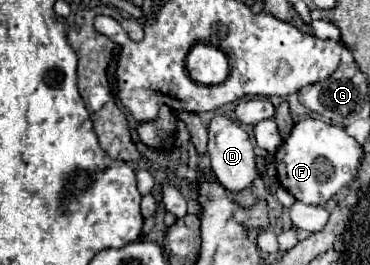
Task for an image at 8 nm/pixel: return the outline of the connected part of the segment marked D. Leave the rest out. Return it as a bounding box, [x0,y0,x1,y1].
[208,116,256,192]

